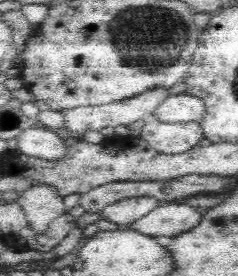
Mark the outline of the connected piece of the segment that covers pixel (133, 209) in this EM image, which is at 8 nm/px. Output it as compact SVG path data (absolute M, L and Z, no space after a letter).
M154 197L126 198L109 204L100 214L103 219L114 222L114 224L127 224L144 216L144 213L154 210L161 203Z

